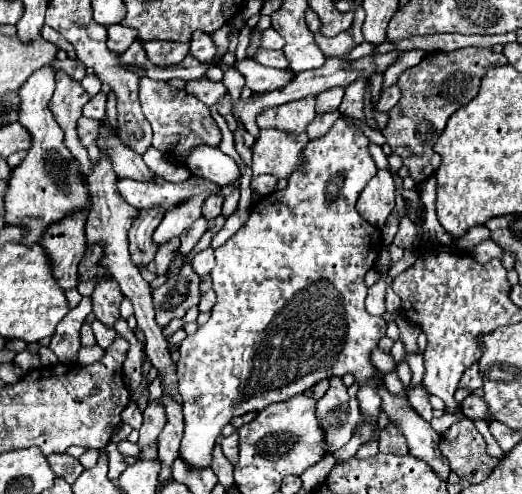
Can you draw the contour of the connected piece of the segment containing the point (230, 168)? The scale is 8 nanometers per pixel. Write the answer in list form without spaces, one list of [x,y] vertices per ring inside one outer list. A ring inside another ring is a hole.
[[[197,147],[187,155],[185,165],[193,175],[199,175],[219,187],[233,185],[239,179],[237,163],[217,147]]]

